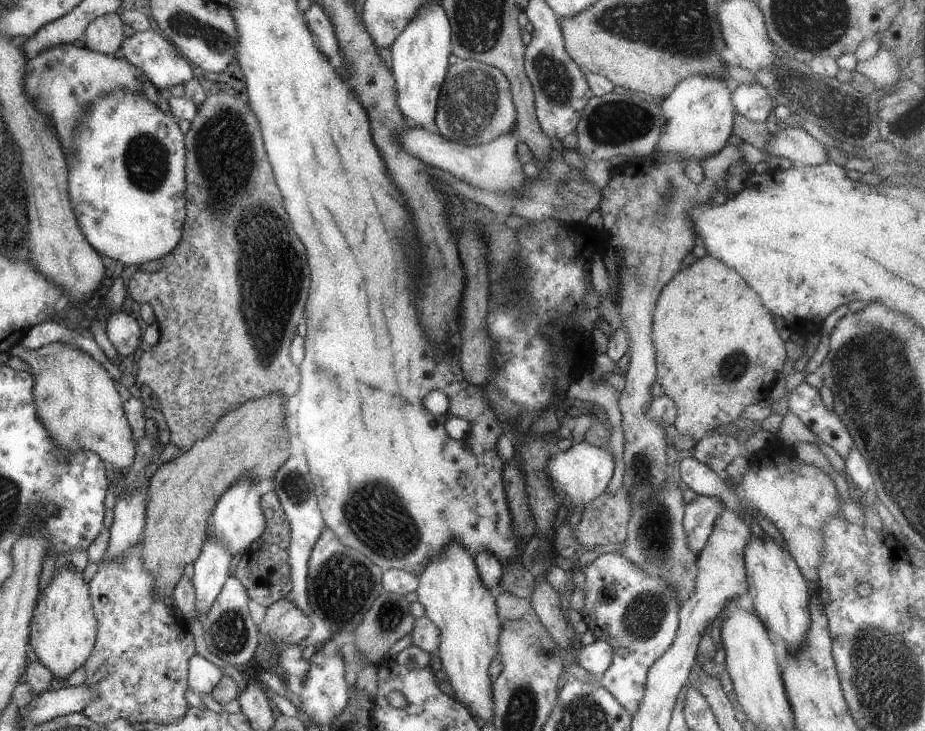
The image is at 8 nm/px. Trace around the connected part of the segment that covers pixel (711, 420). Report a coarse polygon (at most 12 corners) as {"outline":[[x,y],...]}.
{"outline":[[705,255],[662,288],[655,381],[698,442],[767,399],[774,315]]}

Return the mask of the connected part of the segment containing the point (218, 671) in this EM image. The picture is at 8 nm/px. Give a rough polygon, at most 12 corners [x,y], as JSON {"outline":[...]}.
{"outline":[[194,653],[189,661],[187,690],[206,694],[224,670]]}

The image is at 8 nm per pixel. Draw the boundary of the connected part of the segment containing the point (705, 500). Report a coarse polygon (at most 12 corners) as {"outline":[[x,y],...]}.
{"outline":[[696,495],[686,505],[688,548],[699,554],[714,520],[726,508],[716,496]]}

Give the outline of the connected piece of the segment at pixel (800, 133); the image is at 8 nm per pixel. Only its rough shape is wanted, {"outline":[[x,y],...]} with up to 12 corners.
{"outline":[[801,125],[781,126],[763,149],[794,166],[830,160]]}

